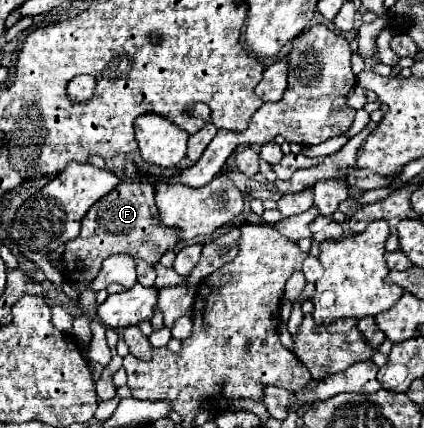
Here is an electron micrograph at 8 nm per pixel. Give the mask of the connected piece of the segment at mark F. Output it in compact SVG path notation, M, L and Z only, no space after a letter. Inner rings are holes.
M135 181L119 183L115 191L99 199L87 211L79 237L65 245L65 253L61 257L63 277L79 287L79 307L83 311L97 309L97 293L91 289L91 283L101 269L101 261L105 261L109 255L127 253L155 265L163 253L175 249L179 243L179 231L175 231L175 227L163 227L163 223L159 223L157 211L153 185Z

